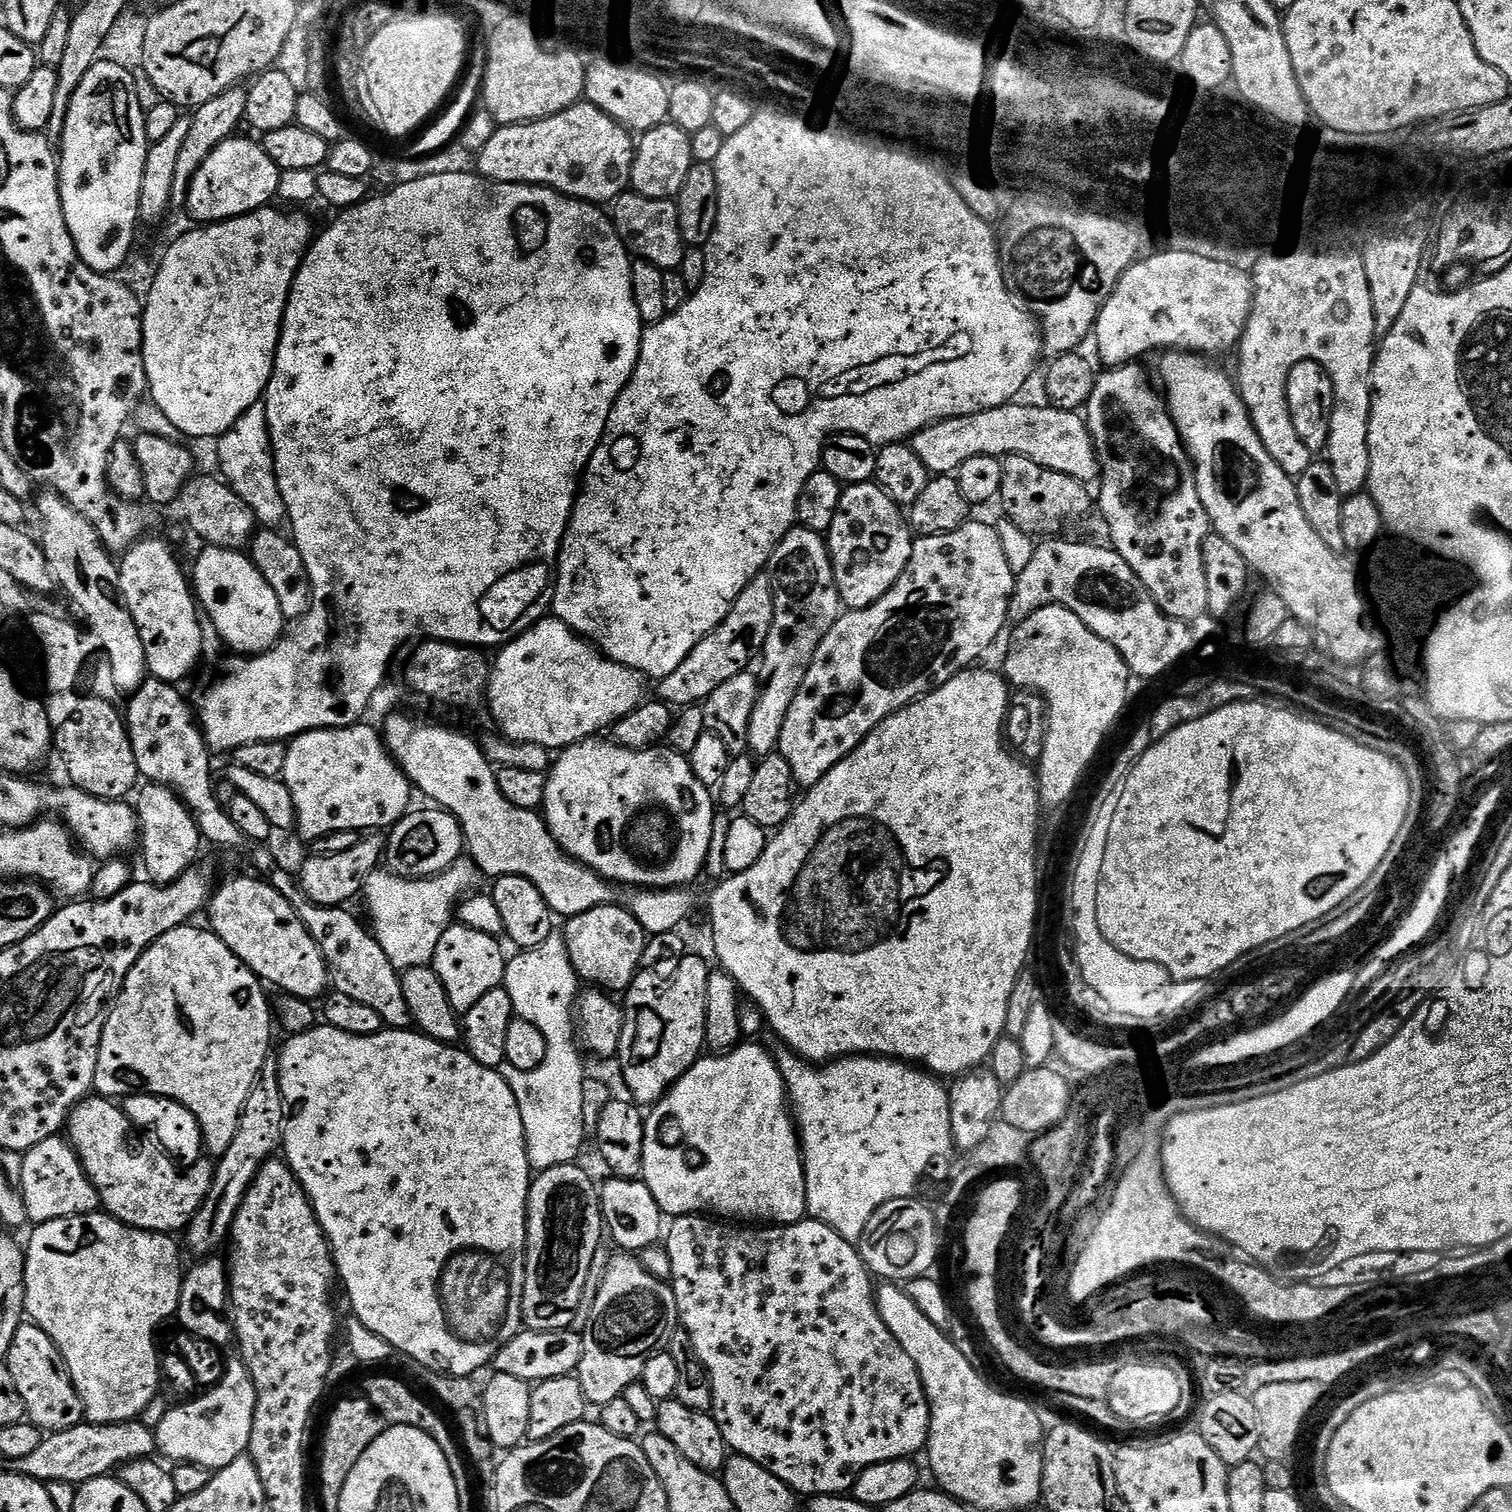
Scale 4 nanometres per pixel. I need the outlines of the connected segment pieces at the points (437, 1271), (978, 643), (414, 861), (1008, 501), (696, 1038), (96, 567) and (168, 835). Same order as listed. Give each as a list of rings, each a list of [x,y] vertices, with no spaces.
[[[321,1023],[319,1026],[306,1030],[302,1034],[294,1034],[283,1041],[280,1048],[280,1056],[276,1060],[278,1066],[278,1082],[282,1086],[282,1098],[284,1099],[284,1139],[282,1141],[282,1156],[292,1173],[298,1178],[298,1182],[304,1188],[304,1193],[312,1203],[312,1209],[320,1223],[320,1228],[328,1238],[328,1244],[332,1248],[332,1257],[336,1259],[336,1275],[339,1283],[344,1284],[348,1291],[348,1300],[352,1303],[351,1315],[366,1326],[366,1330],[374,1330],[378,1338],[382,1338],[400,1356],[409,1356],[420,1362],[431,1372],[442,1372],[449,1376],[475,1377],[475,1372],[480,1372],[484,1367],[491,1365],[500,1348],[506,1346],[516,1335],[522,1331],[520,1311],[522,1310],[522,1290],[524,1289],[524,1274],[522,1271],[522,1257],[528,1246],[528,1192],[532,1189],[534,1169],[528,1161],[526,1150],[526,1134],[522,1126],[522,1110],[518,1110],[518,1102],[514,1098],[514,1090],[505,1082],[503,1076],[494,1068],[482,1066],[463,1047],[443,1044],[440,1040],[431,1040],[419,1030],[381,1030],[369,1036],[355,1036],[346,1034],[346,1030],[338,1030],[334,1026]]]
[[[967,522],[953,532],[913,539],[910,562],[906,566],[902,578],[898,578],[898,582],[894,582],[892,589],[882,598],[878,598],[878,602],[874,602],[870,607],[854,608],[845,611],[837,618],[834,626],[830,626],[826,638],[822,638],[822,646],[818,646],[818,654],[814,654],[814,662],[810,662],[810,670],[806,670],[806,678],[802,678],[802,686],[798,686],[798,694],[794,694],[794,702],[790,702],[790,711],[786,713],[786,722],[782,722],[778,755],[786,758],[792,771],[793,781],[799,787],[801,784],[801,789],[804,790],[822,782],[824,775],[835,764],[842,762],[842,758],[851,754],[882,721],[890,718],[898,710],[902,710],[907,704],[922,699],[927,692],[933,692],[938,686],[950,682],[950,678],[954,678],[964,669],[973,667],[979,661],[976,659],[999,638],[1004,623],[1009,623],[1008,608],[1012,605],[1015,585],[1016,573],[1010,570],[1010,562],[1006,562],[1006,550],[1002,550],[1000,536],[991,523],[988,525]]]
[[[427,806],[421,812],[409,811],[407,816],[392,825],[386,836],[386,868],[398,876],[404,876],[408,880],[425,880],[428,876],[436,876],[444,872],[449,866],[465,855],[466,845],[464,843],[464,831],[450,813],[445,812],[439,806]]]
[[[1006,456],[1002,460],[1002,486],[999,503],[1004,503],[1007,519],[1014,526],[1022,529],[1027,536],[1033,538],[1056,538],[1071,520],[1084,516],[1088,507],[1093,507],[1094,500],[1088,497],[1083,483],[1058,470],[1050,470],[1038,466],[1038,462],[1030,462],[1025,456]]]
[[[685,954],[678,970],[670,979],[655,974],[640,974],[632,981],[631,988],[622,996],[624,1025],[620,1031],[620,1072],[624,1075],[624,1084],[628,1087],[627,1095],[637,1105],[651,1106],[659,1100],[701,1059],[705,1051],[706,1034],[706,982],[710,965],[700,956]]]
[[[44,490],[41,493],[40,497],[39,495],[35,497],[36,512],[40,515],[38,543],[44,549],[44,557],[50,566],[50,574],[53,576],[55,585],[72,599],[73,606],[84,615],[93,638],[100,643],[100,648],[104,651],[103,659],[113,671],[114,686],[117,687],[118,692],[120,694],[137,692],[149,675],[148,663],[142,646],[142,638],[138,634],[138,626],[134,626],[134,618],[120,596],[120,569],[117,561],[113,553],[109,552],[100,541],[94,526],[90,526],[90,522],[86,522],[86,518],[82,518],[57,492]]]
[[[149,783],[139,789],[137,798],[134,807],[147,879],[155,884],[172,884],[197,863],[200,846],[204,844],[203,837],[188,808],[172,789]]]

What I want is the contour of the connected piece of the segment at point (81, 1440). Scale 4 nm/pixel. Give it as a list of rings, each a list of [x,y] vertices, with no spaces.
[[[139,1418],[121,1424],[89,1424],[74,1426],[70,1430],[45,1435],[42,1446],[27,1458],[15,1461],[15,1471],[41,1482],[64,1482],[75,1486],[107,1476],[136,1460],[146,1460],[157,1455],[156,1434]]]

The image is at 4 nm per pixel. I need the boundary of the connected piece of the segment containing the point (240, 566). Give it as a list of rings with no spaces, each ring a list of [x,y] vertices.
[[[208,546],[203,550],[205,552],[196,560],[196,569],[190,572],[194,595],[203,615],[212,619],[217,634],[236,651],[233,653],[268,652],[286,632],[286,621],[278,602],[278,594],[274,594],[270,582],[262,578],[251,555],[235,548]]]

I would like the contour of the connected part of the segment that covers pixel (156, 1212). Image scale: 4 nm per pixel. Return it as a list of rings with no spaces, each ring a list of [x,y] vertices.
[[[99,1094],[89,1095],[81,1100],[69,1114],[66,1125],[66,1139],[96,1188],[103,1211],[123,1224],[128,1224],[131,1228],[141,1228],[144,1232],[179,1233],[187,1228],[192,1215],[202,1206],[216,1169],[213,1161],[208,1158],[201,1158],[188,1167],[181,1167],[159,1147],[151,1148],[144,1141],[144,1136],[145,1133],[132,1124],[119,1103]]]

